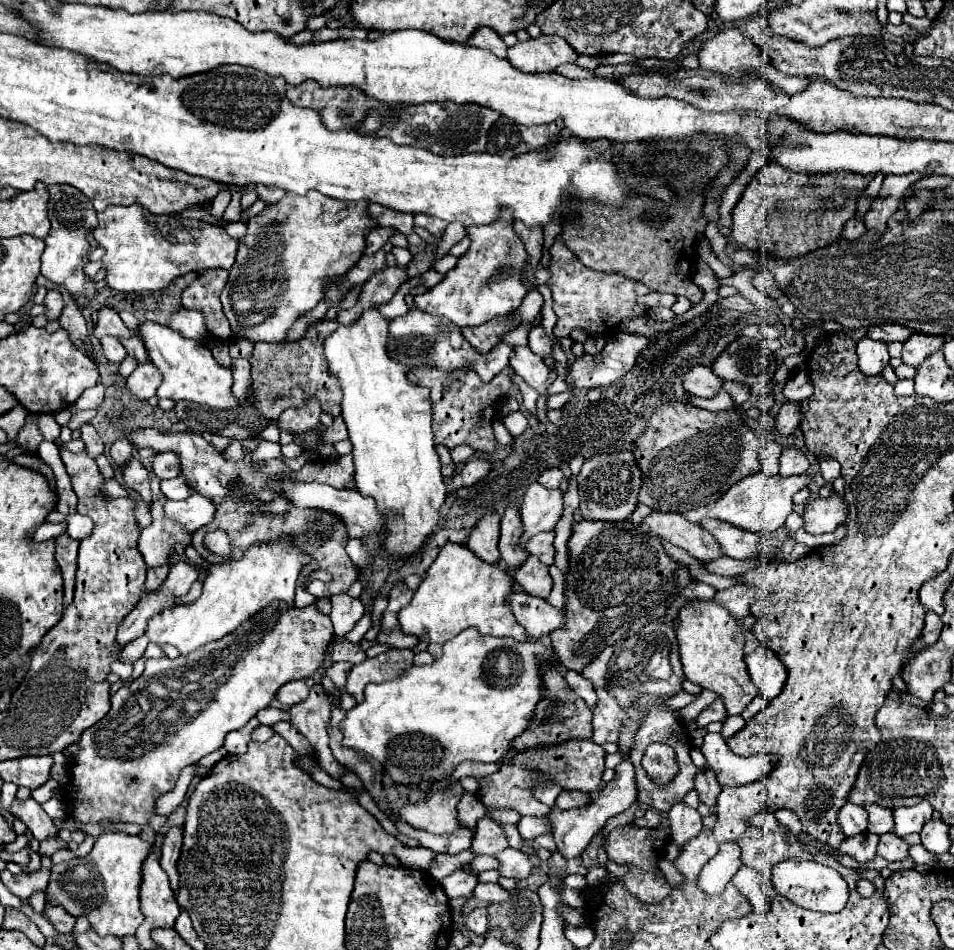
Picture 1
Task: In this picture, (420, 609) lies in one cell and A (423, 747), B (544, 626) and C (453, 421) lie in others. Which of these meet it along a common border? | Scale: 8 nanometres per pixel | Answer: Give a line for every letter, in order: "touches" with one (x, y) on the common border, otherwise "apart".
A: touches (482, 634)
B: touches (514, 616)
C: apart

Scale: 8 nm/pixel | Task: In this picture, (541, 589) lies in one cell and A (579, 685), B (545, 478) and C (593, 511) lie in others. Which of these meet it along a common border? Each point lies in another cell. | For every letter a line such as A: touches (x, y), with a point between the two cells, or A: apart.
A: apart
B: apart
C: apart

